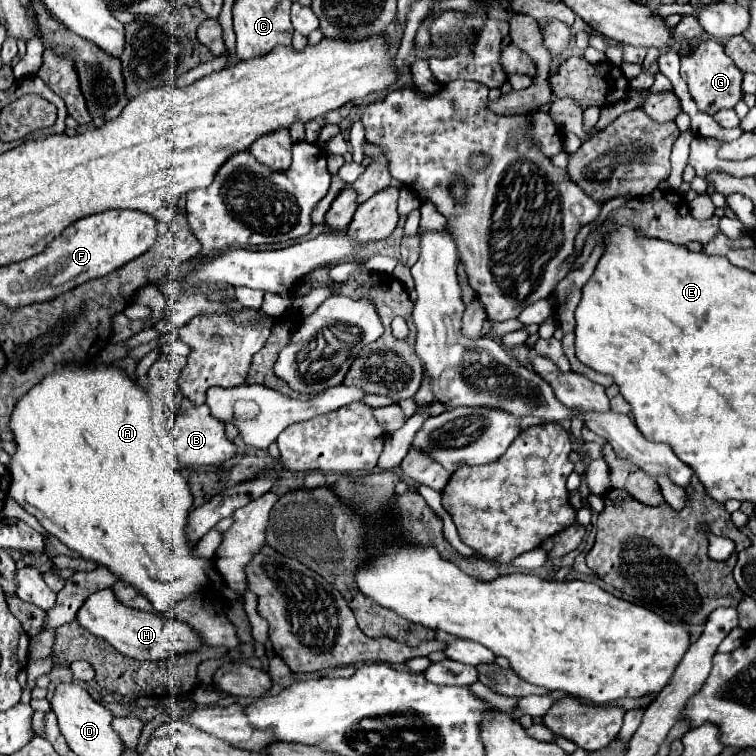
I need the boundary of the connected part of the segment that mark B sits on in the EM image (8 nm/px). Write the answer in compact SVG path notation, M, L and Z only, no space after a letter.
M193 405L187 407L183 415L177 417L175 425L169 431L173 443L175 443L175 455L183 467L191 465L215 465L215 463L225 463L237 455L237 445L227 439L225 435L225 423L217 421L207 405Z

